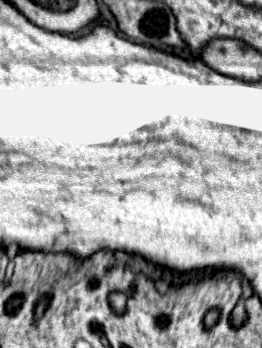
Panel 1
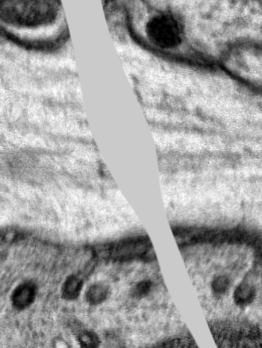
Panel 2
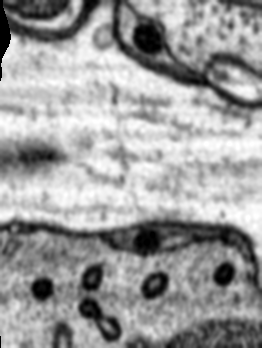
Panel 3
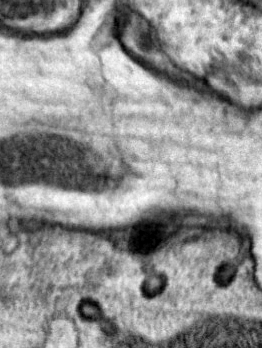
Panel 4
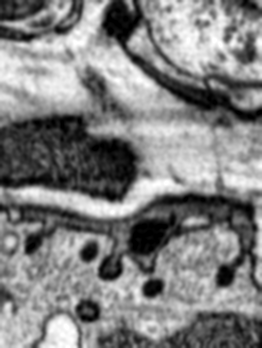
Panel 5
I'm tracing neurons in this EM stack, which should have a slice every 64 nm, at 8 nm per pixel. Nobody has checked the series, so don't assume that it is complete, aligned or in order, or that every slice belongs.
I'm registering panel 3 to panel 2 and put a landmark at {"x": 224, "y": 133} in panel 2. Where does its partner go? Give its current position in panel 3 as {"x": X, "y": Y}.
{"x": 201, "y": 143}

